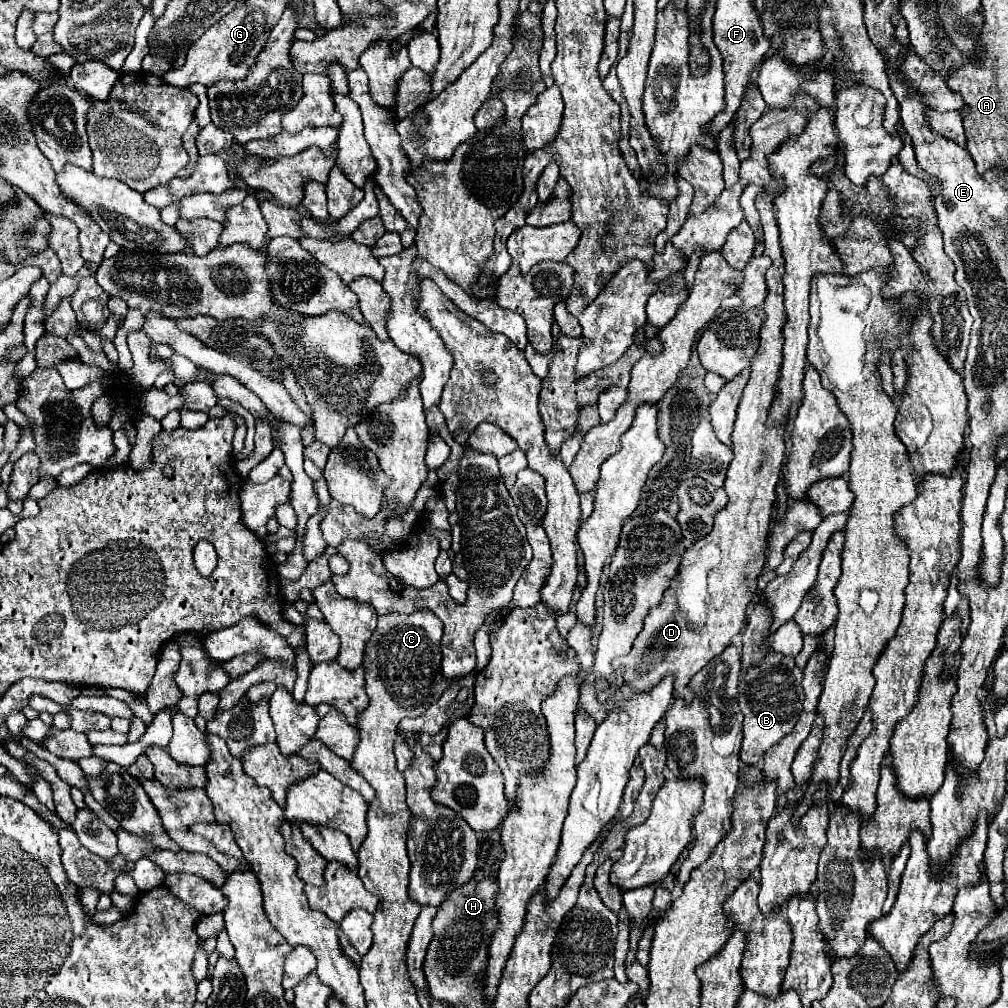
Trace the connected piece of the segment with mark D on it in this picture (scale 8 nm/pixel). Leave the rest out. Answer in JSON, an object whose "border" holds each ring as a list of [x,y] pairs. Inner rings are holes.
{"border":[[[766,194],[762,198],[756,200],[760,218],[762,218],[762,228],[764,228],[764,254],[772,258],[772,266],[766,272],[766,282],[768,282],[768,296],[764,302],[764,312],[766,312],[766,320],[762,324],[760,330],[760,346],[756,356],[752,358],[752,366],[750,366],[750,378],[748,384],[744,388],[744,396],[740,400],[738,406],[738,418],[736,418],[736,426],[732,432],[732,450],[734,450],[734,460],[728,466],[726,472],[726,480],[724,480],[724,490],[728,494],[728,504],[724,506],[722,512],[718,512],[716,520],[714,520],[714,528],[710,534],[706,534],[704,538],[696,540],[682,556],[682,564],[678,568],[678,574],[674,576],[674,582],[670,586],[670,590],[666,590],[662,602],[658,606],[654,606],[650,610],[650,614],[644,618],[644,628],[638,634],[638,638],[632,644],[630,654],[626,654],[624,658],[614,660],[614,668],[622,668],[622,680],[626,680],[626,686],[622,686],[622,690],[626,694],[634,694],[634,692],[650,692],[650,688],[654,688],[654,684],[658,684],[658,680],[662,680],[662,676],[674,676],[674,694],[676,698],[682,698],[684,704],[690,704],[694,698],[694,690],[690,690],[688,682],[692,680],[692,676],[706,664],[710,662],[710,658],[718,656],[724,652],[724,648],[728,644],[732,644],[732,638],[740,634],[740,630],[746,624],[746,606],[754,596],[754,588],[756,588],[756,578],[764,568],[766,556],[766,536],[770,530],[770,520],[772,520],[772,512],[774,512],[774,502],[776,502],[776,494],[774,494],[774,486],[780,478],[780,468],[782,468],[782,460],[784,460],[784,430],[782,428],[766,428],[766,416],[768,416],[768,408],[770,402],[776,394],[776,382],[778,382],[778,370],[782,364],[782,344],[784,344],[784,336],[782,336],[782,328],[786,324],[786,312],[784,312],[784,284],[782,284],[782,276],[784,276],[784,258],[782,258],[782,250],[780,250],[780,240],[778,240],[778,224],[774,218],[774,200],[776,194]]]}

